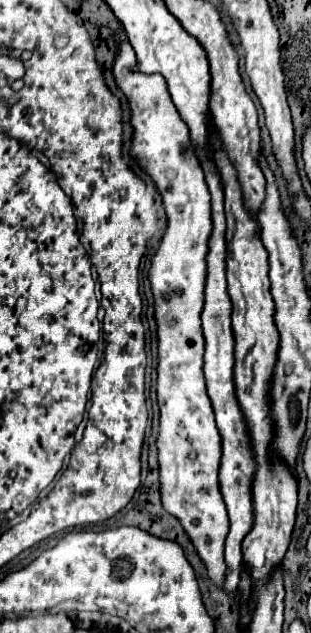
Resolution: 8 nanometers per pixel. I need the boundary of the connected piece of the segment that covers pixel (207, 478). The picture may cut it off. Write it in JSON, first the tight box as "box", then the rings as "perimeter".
{"box":[113,31,229,587],"perimeter":[[[125,31],[117,33],[115,47],[117,57],[113,61],[113,77],[117,87],[129,101],[129,123],[133,127],[131,135],[131,151],[145,163],[145,171],[155,183],[157,191],[161,193],[163,207],[167,213],[167,229],[161,237],[161,243],[151,259],[149,281],[153,293],[153,307],[155,307],[155,321],[157,321],[157,403],[159,403],[159,433],[157,433],[157,459],[159,459],[159,493],[161,503],[167,513],[171,513],[181,527],[185,529],[187,537],[193,541],[199,557],[207,567],[209,579],[223,587],[225,577],[225,559],[223,559],[223,545],[229,529],[227,509],[219,491],[219,461],[221,461],[221,435],[215,427],[213,407],[207,395],[205,377],[203,377],[203,331],[201,331],[201,311],[203,311],[203,289],[205,289],[205,275],[207,275],[207,245],[211,235],[211,197],[205,183],[203,169],[197,157],[189,157],[185,149],[189,149],[189,127],[181,121],[177,109],[173,109],[173,101],[169,101],[169,91],[165,79],[161,75],[143,75],[137,71],[129,71],[137,63],[133,47],[125,39]]]}

